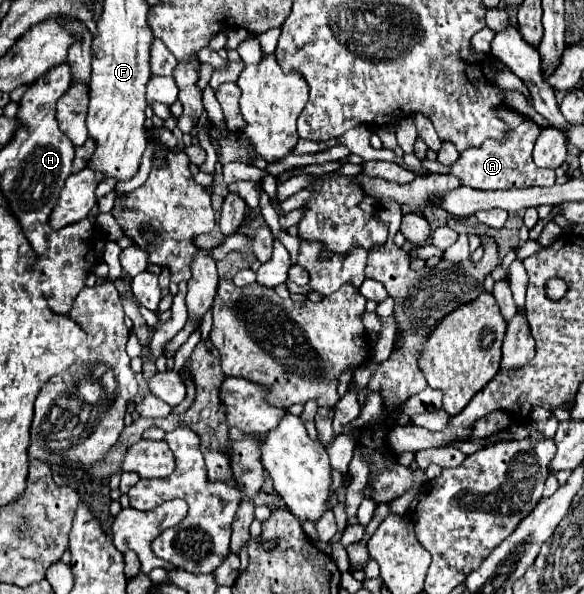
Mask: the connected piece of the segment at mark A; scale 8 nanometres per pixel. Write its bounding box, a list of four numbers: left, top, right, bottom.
[448,129,556,191]

